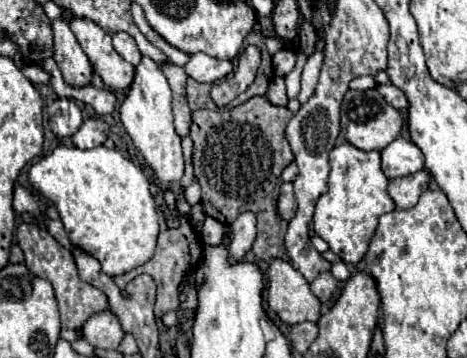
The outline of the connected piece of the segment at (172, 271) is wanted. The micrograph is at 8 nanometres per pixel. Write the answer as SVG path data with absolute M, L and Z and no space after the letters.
M179 214L179 218L181 218L181 228L163 228L163 232L159 234L157 250L155 250L155 254L153 254L153 258L149 262L145 262L143 266L133 268L131 272L115 278L115 282L119 286L125 286L129 280L133 280L139 274L153 276L153 280L157 284L157 302L155 302L155 316L157 318L161 318L169 310L179 310L179 292L177 292L177 286L179 286L185 270L195 268L199 264L199 260L201 260L201 258L197 258L201 254L201 244L199 244L199 238L197 238L193 226L189 226L181 214Z

